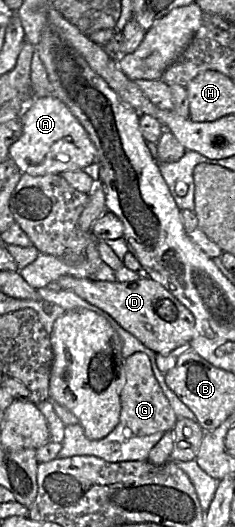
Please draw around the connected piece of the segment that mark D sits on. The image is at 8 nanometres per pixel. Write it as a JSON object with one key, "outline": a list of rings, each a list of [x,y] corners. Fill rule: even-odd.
{"outline":[[[63,275],[56,282],[62,289],[74,292],[107,312],[126,331],[156,354],[169,355],[180,346],[190,343],[194,336],[194,315],[170,291],[151,278],[122,283]]]}

